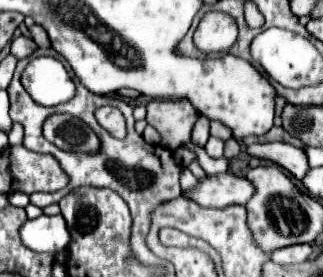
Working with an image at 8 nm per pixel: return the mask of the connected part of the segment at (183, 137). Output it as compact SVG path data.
M188 99L176 101L150 101L146 121L160 133L160 145L174 151L190 141L190 131L200 117Z

